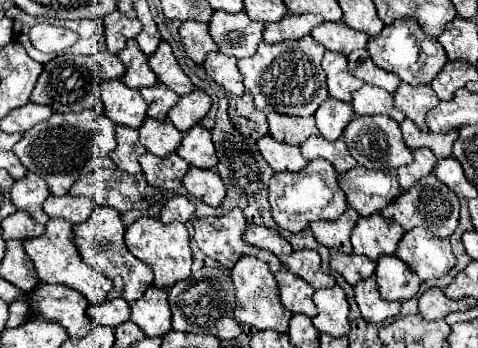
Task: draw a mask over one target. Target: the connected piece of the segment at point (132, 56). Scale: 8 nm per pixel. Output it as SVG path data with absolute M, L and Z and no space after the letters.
M135 39L127 41L127 47L119 53L119 59L127 67L127 73L123 77L127 87L141 89L141 87L153 87L157 83L157 77L147 63L147 55L139 49Z

